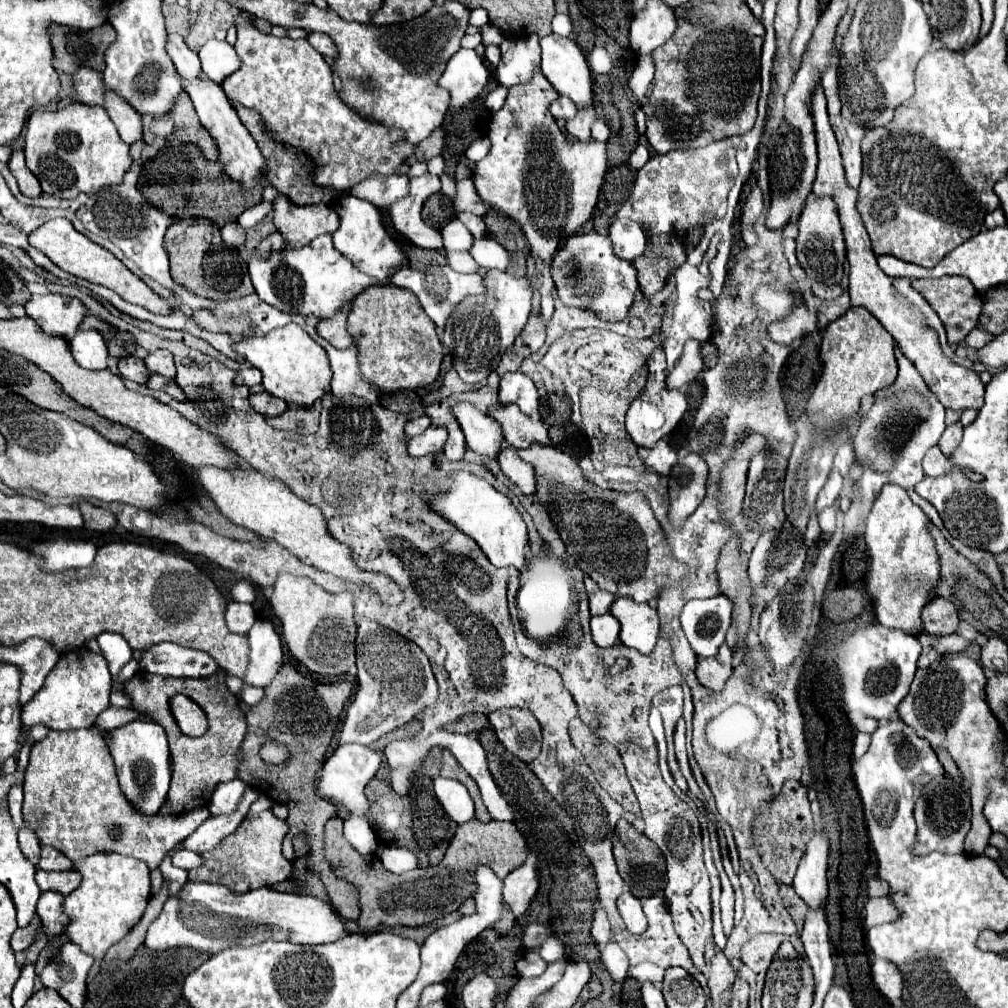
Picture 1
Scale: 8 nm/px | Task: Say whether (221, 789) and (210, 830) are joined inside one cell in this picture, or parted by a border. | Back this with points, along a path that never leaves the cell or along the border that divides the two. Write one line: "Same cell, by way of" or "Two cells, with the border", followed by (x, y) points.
Two cells, with the border (211, 815), (234, 813), (237, 810), (237, 807), (239, 807), (241, 799), (243, 799), (243, 795), (247, 790), (247, 786)

